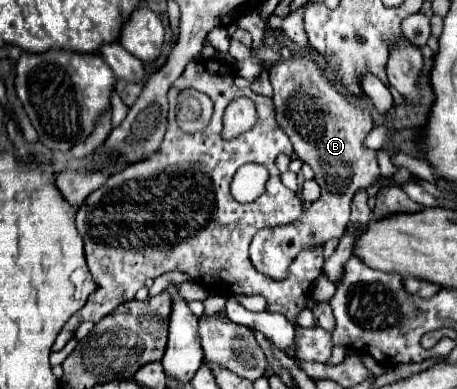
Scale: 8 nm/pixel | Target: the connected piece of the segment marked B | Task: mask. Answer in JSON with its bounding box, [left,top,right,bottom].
[250,55,380,279]

